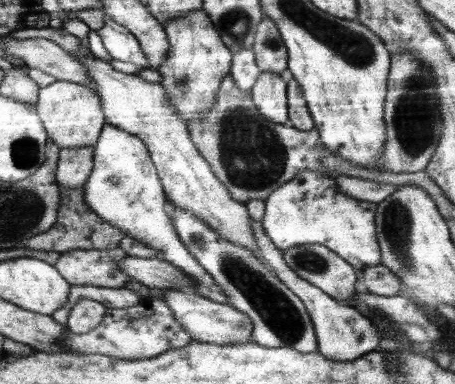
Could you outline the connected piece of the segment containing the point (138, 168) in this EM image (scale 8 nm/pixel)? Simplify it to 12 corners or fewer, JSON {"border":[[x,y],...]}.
{"border":[[105,125],[86,205],[224,305],[182,245],[145,142]]}

